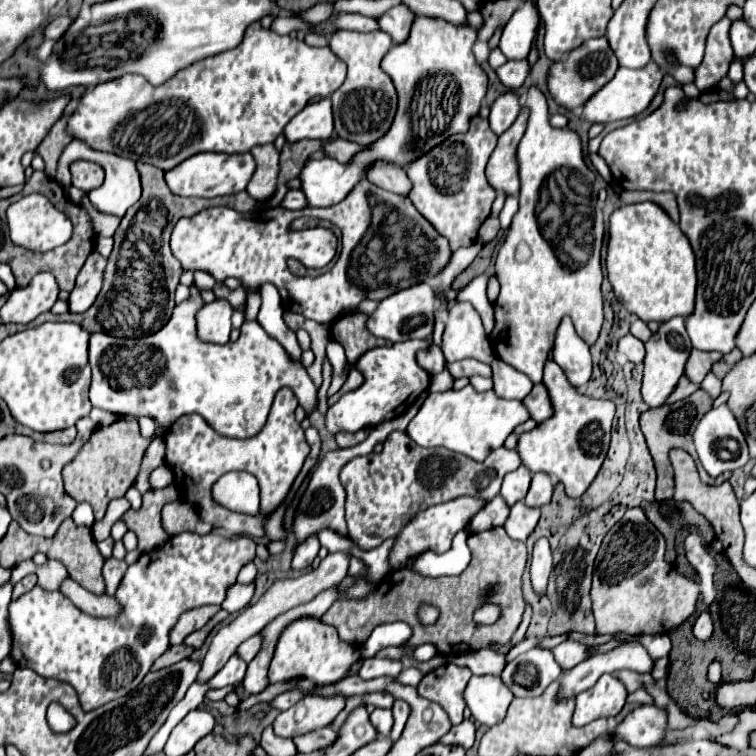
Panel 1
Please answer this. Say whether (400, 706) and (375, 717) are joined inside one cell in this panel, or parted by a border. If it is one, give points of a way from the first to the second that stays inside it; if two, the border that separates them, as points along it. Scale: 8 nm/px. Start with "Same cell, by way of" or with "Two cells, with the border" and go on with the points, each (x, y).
Two cells, with the border (389, 737), (389, 733), (391, 732), (394, 723), (393, 712), (391, 711), (391, 709)

